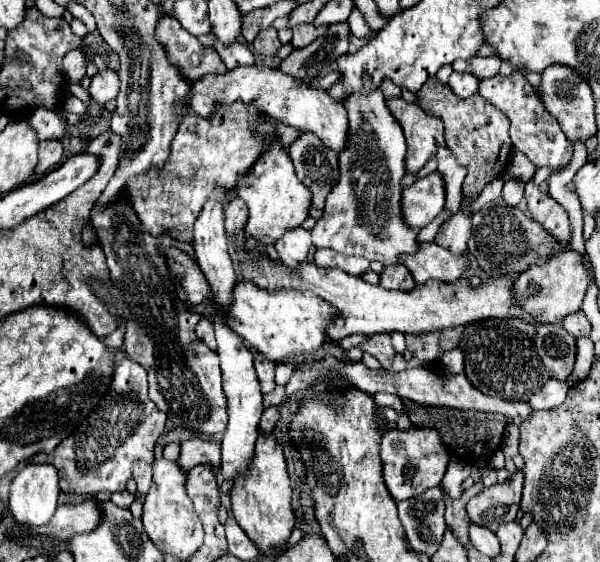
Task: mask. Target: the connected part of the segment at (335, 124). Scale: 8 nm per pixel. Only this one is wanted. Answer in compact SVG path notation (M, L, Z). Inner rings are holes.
M252 65L252 67L236 67L224 75L206 75L190 89L190 105L186 113L210 117L214 113L214 105L218 103L256 103L256 107L274 121L282 121L286 125L312 131L316 133L326 147L332 147L336 153L344 149L346 131L348 131L348 117L346 109L334 101L326 91L308 85L292 75L282 73L280 69L268 65Z

